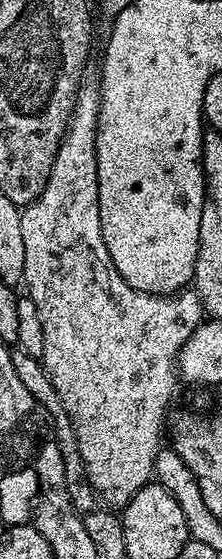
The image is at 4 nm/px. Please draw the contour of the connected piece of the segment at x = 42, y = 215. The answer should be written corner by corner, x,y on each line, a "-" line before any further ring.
83,84
78,87
78,98
74,101
74,111
70,117
70,123
66,125
66,135
62,138
60,148
56,152
56,160
52,164
52,172
46,181
44,192
35,202
22,210
22,223
20,232
24,232
24,286
27,286
28,297
36,304
40,312
40,324
44,324
44,352
41,356
41,363
46,367
46,375
52,380
60,400
70,417
70,423
74,429
74,435
78,441
78,454
82,458
82,463
86,469
86,478
90,482
95,495
107,507
125,508
154,478
154,461
160,449
160,443
164,438
164,419
167,417
166,405
170,402
170,397
174,394
174,389
180,386
180,379
176,369
176,359
178,350
192,336
198,326
203,325
204,311
202,300
193,289
186,288
173,296
163,296
160,294
145,294
143,290
133,290
126,283
124,276
116,268
112,256
108,256
108,248
104,244
104,236
100,228
100,208
98,207
98,165
96,164
96,136
98,135
98,113
102,95
97,85
89,86

